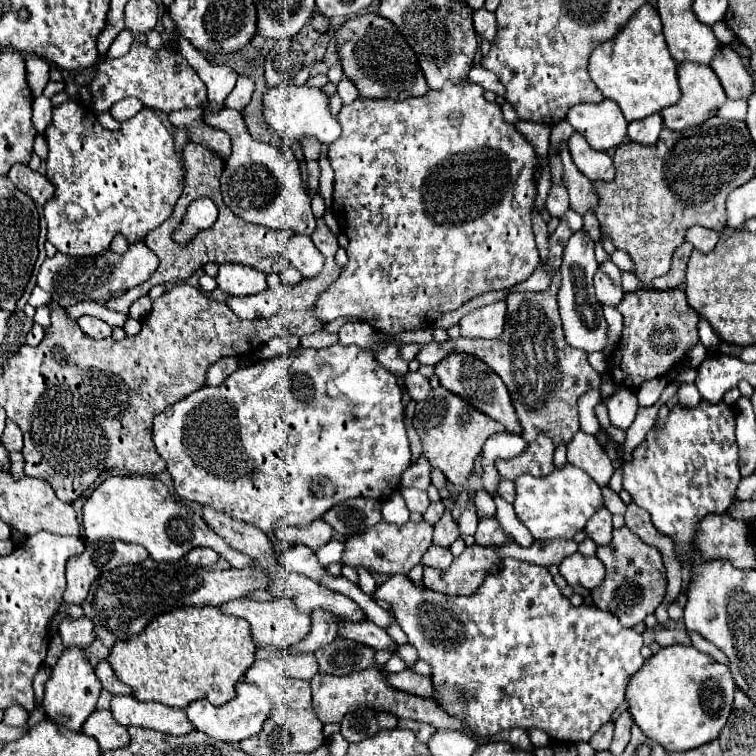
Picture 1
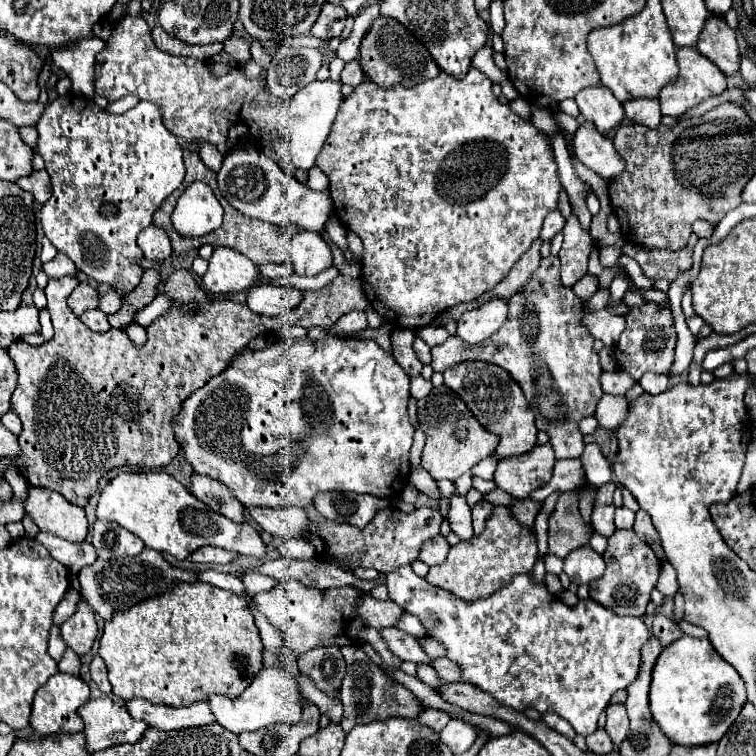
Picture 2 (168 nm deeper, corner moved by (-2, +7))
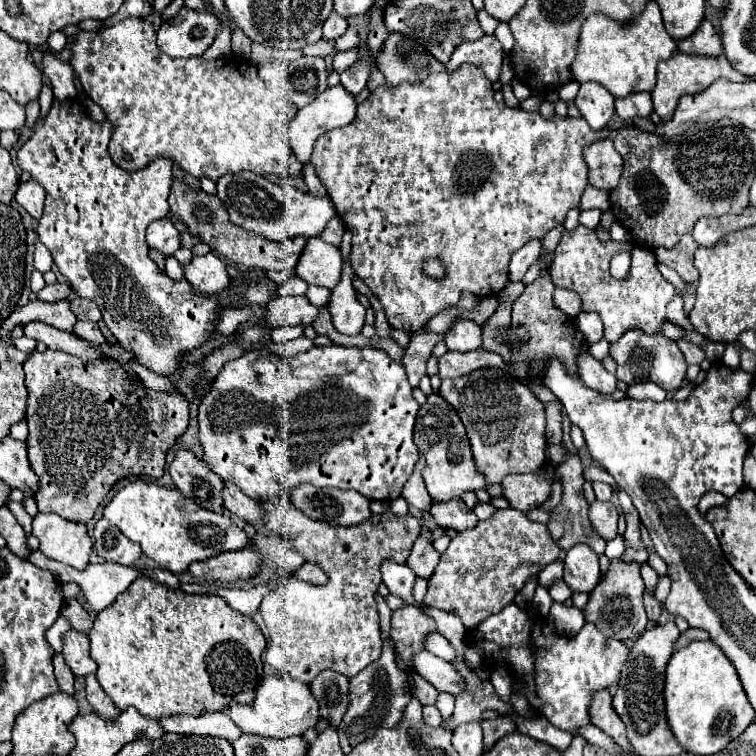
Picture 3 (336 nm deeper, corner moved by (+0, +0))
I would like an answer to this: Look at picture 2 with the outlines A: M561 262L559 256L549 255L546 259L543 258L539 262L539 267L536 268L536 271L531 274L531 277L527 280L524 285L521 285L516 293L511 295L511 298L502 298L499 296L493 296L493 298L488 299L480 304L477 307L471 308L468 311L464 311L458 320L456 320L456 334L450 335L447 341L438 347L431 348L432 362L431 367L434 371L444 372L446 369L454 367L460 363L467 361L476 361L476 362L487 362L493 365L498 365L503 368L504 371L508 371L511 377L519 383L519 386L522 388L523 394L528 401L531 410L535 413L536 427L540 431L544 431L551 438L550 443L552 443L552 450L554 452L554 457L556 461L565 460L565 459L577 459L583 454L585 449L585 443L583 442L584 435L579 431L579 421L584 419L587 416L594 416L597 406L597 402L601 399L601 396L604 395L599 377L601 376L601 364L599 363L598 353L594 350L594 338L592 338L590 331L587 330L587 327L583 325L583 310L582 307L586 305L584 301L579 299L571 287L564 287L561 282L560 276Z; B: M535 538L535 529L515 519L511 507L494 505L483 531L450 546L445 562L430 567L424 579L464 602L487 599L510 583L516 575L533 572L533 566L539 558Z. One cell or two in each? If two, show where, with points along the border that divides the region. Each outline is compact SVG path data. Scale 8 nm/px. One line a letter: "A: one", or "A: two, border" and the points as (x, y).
A: two, border (508, 298), (506, 319), (490, 336), (480, 342), (470, 344), (462, 340), (456, 333)
B: one

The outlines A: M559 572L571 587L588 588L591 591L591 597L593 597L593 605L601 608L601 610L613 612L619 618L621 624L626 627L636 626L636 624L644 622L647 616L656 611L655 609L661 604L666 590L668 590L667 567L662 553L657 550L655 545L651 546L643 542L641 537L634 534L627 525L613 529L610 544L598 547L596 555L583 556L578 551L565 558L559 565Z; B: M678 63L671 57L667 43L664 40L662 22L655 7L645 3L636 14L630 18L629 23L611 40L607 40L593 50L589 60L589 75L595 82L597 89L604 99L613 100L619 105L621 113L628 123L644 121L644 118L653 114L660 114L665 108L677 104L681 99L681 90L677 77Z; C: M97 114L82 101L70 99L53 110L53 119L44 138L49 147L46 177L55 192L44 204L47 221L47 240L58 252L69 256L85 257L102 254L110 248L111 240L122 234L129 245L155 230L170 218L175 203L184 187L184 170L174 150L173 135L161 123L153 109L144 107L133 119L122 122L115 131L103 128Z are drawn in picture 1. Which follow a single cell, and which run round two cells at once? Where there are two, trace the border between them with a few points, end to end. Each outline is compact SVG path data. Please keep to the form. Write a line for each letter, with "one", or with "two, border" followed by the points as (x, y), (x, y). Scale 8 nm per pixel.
A: two, border (596, 554), (605, 570), (605, 575), (602, 582), (590, 590)
B: one
C: one

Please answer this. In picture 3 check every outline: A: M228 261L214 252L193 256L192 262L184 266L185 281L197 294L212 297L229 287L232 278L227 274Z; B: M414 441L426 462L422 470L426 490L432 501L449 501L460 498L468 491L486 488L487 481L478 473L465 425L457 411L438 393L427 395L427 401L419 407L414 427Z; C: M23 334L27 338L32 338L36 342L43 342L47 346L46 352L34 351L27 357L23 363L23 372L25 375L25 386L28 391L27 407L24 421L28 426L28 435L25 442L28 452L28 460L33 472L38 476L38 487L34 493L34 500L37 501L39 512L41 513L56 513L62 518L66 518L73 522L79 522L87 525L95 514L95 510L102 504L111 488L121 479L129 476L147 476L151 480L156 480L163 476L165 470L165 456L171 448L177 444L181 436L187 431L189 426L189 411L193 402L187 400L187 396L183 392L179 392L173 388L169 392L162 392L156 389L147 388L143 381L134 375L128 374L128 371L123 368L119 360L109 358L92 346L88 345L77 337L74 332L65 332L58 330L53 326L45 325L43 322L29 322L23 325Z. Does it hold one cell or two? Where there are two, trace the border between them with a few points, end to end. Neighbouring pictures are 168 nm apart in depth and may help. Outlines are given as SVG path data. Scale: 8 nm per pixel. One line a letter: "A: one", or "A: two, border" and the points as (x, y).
A: one
B: one
C: two, border (47, 349), (60, 349), (77, 355), (85, 361), (104, 356)

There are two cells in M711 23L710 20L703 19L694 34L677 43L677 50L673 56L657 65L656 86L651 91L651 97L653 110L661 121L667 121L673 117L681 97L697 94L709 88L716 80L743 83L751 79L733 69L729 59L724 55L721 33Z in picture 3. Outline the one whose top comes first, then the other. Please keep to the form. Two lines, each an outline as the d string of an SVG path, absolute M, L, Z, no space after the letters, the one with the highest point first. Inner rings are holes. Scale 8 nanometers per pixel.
M703 19L694 34L677 43L677 50L689 55L719 57L724 55L720 31L708 19Z
M676 50L669 60L659 62L657 65L656 86L651 91L653 110L655 110L655 114L659 116L661 121L670 120L681 97L697 94L709 88L709 86L713 85L713 82L720 79L728 80L728 82L743 83L751 78L733 69L733 66L731 66L729 59L725 55L719 57L697 56Z

